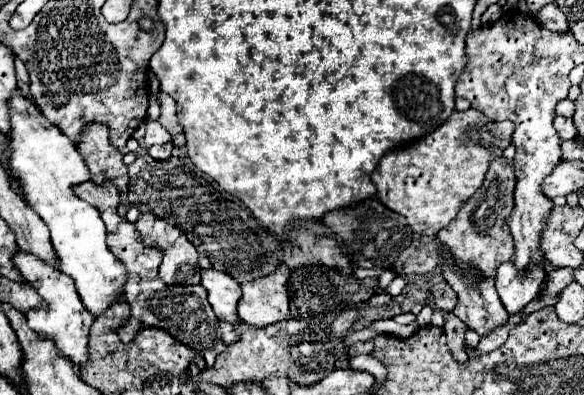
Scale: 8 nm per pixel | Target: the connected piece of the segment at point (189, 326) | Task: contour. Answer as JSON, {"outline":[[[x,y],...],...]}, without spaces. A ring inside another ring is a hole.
{"outline":[[[87,181],[83,185],[77,185],[75,193],[83,201],[87,201],[99,209],[99,213],[107,225],[107,245],[113,251],[113,255],[119,257],[119,261],[123,261],[123,265],[129,271],[129,277],[125,283],[125,297],[127,297],[125,301],[131,307],[131,317],[129,317],[127,325],[123,325],[117,331],[121,341],[131,343],[135,339],[135,333],[139,333],[141,329],[157,327],[157,329],[167,331],[179,343],[197,351],[205,359],[207,367],[211,367],[215,363],[215,359],[219,357],[219,353],[223,353],[223,349],[227,349],[227,345],[223,343],[221,333],[217,329],[215,313],[207,301],[207,291],[201,287],[201,289],[187,289],[185,293],[159,293],[159,299],[155,299],[155,283],[157,283],[155,279],[159,273],[163,253],[157,251],[155,247],[147,247],[143,243],[143,237],[135,231],[133,223],[129,223],[117,215],[117,207],[121,201],[119,201],[119,193],[117,193],[115,185],[111,181],[105,181],[105,185],[95,185],[93,181]]]}

